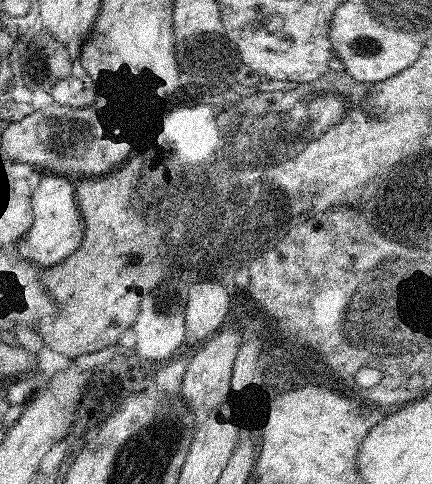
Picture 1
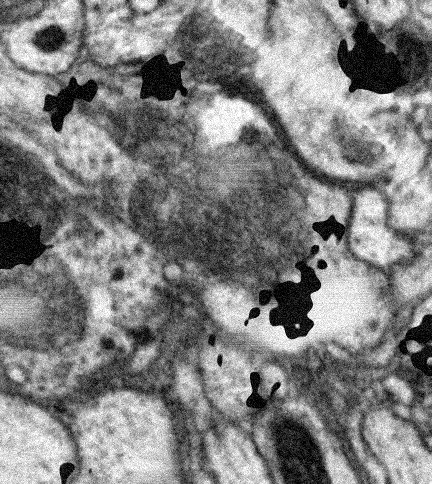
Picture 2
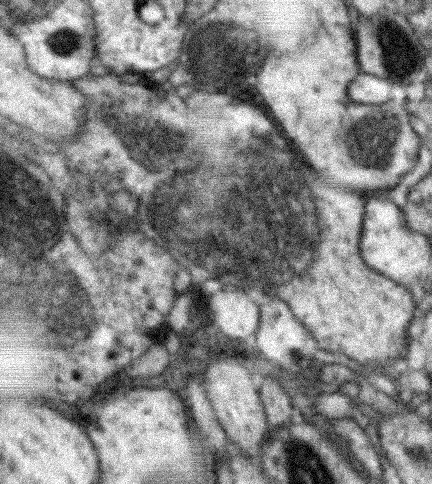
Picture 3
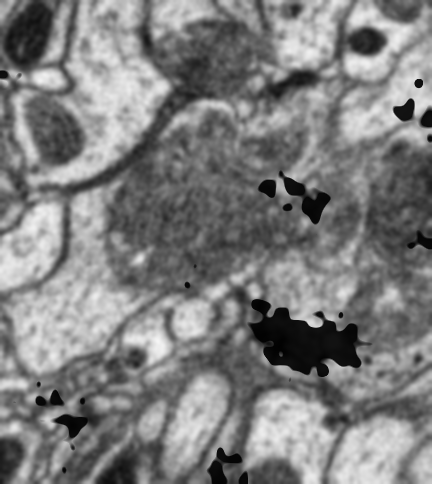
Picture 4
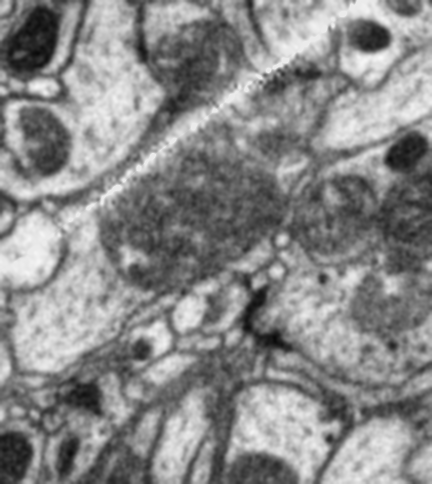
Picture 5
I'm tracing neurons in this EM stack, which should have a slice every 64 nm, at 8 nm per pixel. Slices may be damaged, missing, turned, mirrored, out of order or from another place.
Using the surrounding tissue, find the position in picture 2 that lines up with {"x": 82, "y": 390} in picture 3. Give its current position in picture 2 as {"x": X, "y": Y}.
{"x": 71, "y": 388}

